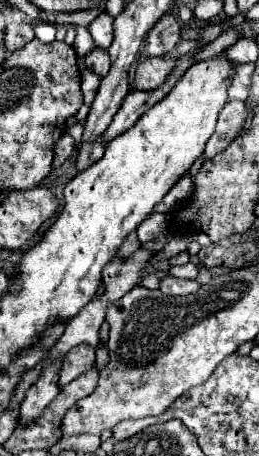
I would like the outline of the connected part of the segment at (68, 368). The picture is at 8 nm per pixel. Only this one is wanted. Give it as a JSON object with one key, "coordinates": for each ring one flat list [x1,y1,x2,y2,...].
{"coordinates":[[81,344,77,348,71,348,63,360,63,366,59,370,59,380,57,386,63,388,65,384,69,384,71,380,75,380,77,376,81,376,83,372,87,372,89,368,95,366,95,348]]}

